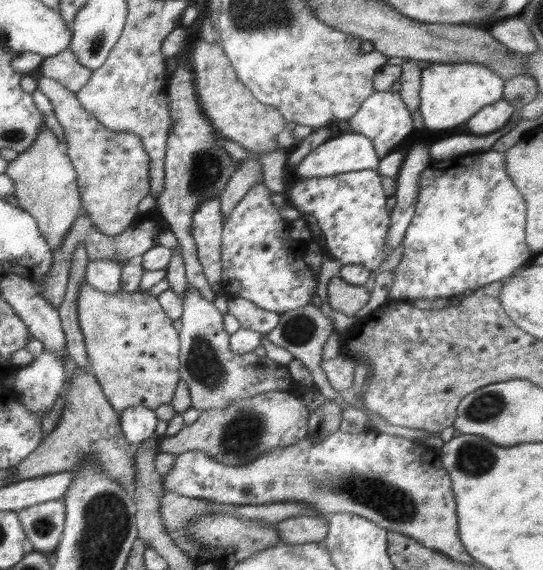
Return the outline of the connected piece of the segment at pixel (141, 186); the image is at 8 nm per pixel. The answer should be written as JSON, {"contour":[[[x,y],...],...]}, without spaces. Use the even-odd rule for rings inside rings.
{"contour":[[[42,75],[36,80],[37,88],[44,93],[53,105],[56,119],[58,119],[65,133],[67,153],[74,171],[77,175],[78,192],[80,192],[80,207],[90,214],[91,221],[97,226],[97,229],[104,232],[105,235],[114,237],[125,231],[132,222],[132,219],[138,213],[138,203],[150,191],[150,156],[144,150],[142,138],[134,132],[122,130],[112,130],[100,124],[94,112],[88,111],[76,94],[56,80]]]}

